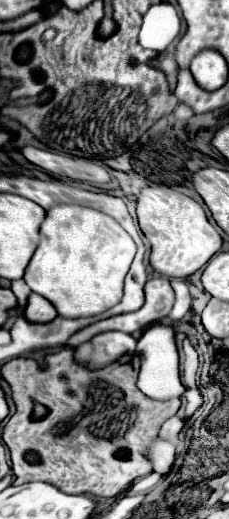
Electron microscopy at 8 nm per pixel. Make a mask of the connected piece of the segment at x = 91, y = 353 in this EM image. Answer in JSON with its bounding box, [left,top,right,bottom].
[75,331,135,369]

